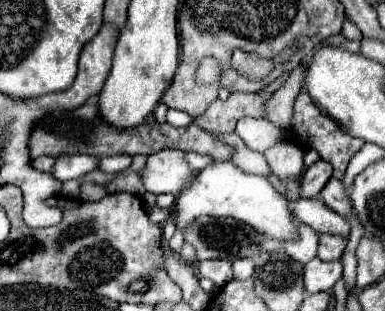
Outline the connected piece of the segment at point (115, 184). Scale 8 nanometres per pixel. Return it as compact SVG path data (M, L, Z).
M134 156L132 166L130 166L122 176L118 176L118 178L112 180L110 184L106 184L108 192L110 192L110 194L114 194L114 192L130 192L130 194L142 196L142 180L138 178L136 172L146 164L146 158L148 158L148 156Z

